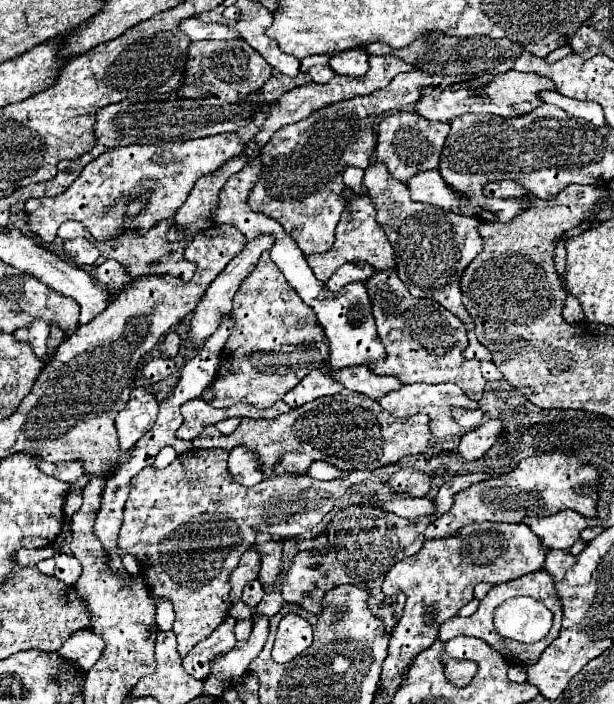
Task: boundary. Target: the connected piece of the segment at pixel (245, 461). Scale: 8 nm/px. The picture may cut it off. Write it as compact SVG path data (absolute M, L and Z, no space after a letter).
M235 447L229 453L229 471L237 479L237 483L241 483L245 487L253 487L263 477L263 473L259 471L255 453L247 451L245 447Z

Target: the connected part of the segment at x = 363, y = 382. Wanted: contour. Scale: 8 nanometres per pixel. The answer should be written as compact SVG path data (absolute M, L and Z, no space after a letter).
M345 367L341 371L327 371L333 379L339 379L347 389L379 399L393 391L393 377L381 377L371 373L367 367Z

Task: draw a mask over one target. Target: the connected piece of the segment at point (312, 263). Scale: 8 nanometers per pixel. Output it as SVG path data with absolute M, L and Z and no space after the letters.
M345 189L343 191L347 205L345 211L341 215L341 221L337 225L337 239L331 251L323 253L323 255L309 255L307 263L313 269L315 277L323 283L327 283L327 279L343 265L343 263L353 263L353 261L363 261L369 263L371 267L375 267L375 273L381 271L391 271L395 269L395 253L393 253L393 245L389 243L385 231L379 227L377 219L375 219L375 205L371 203L371 199L365 197L351 197L351 193Z

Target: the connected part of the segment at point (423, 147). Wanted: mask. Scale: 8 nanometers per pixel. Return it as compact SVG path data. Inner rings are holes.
M405 111L391 113L379 123L377 159L387 165L389 173L395 179L399 179L401 183L407 183L407 179L413 177L415 173L429 171L439 165L439 155L447 133L449 133L449 123L427 121L417 113L405 113Z

